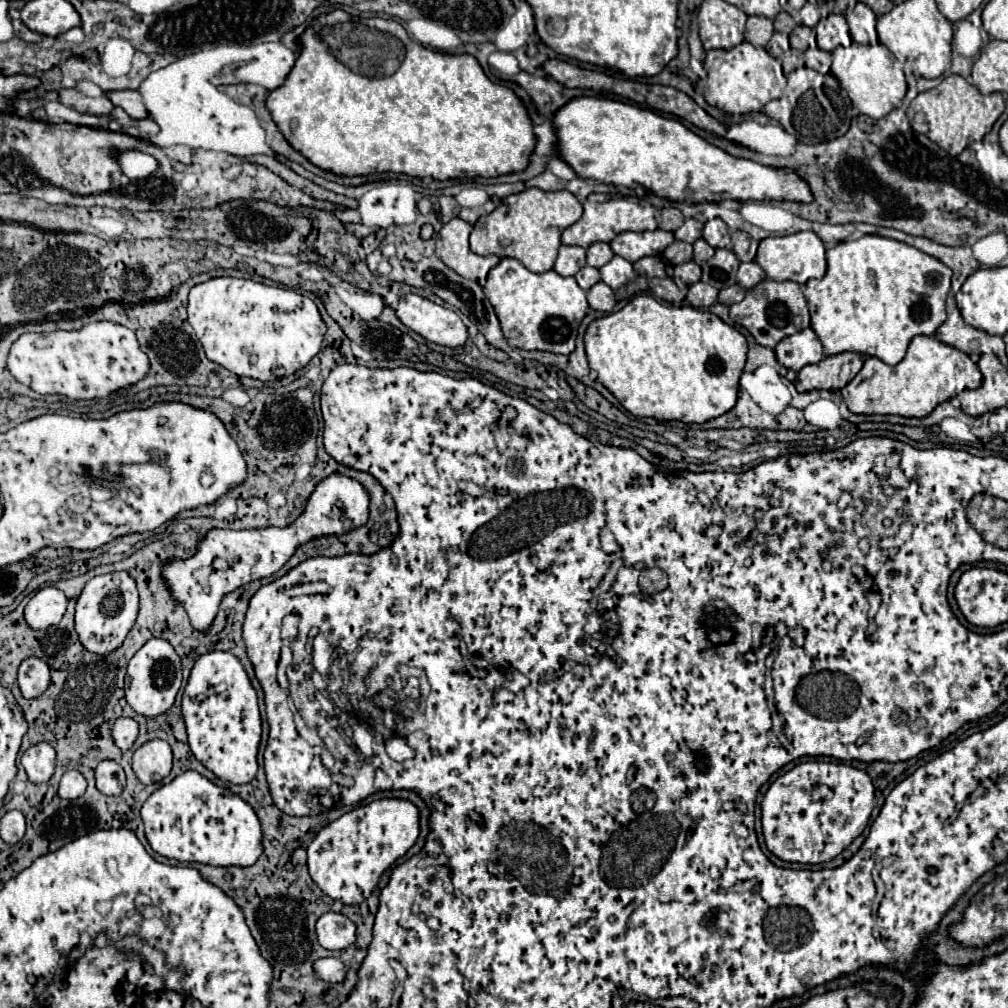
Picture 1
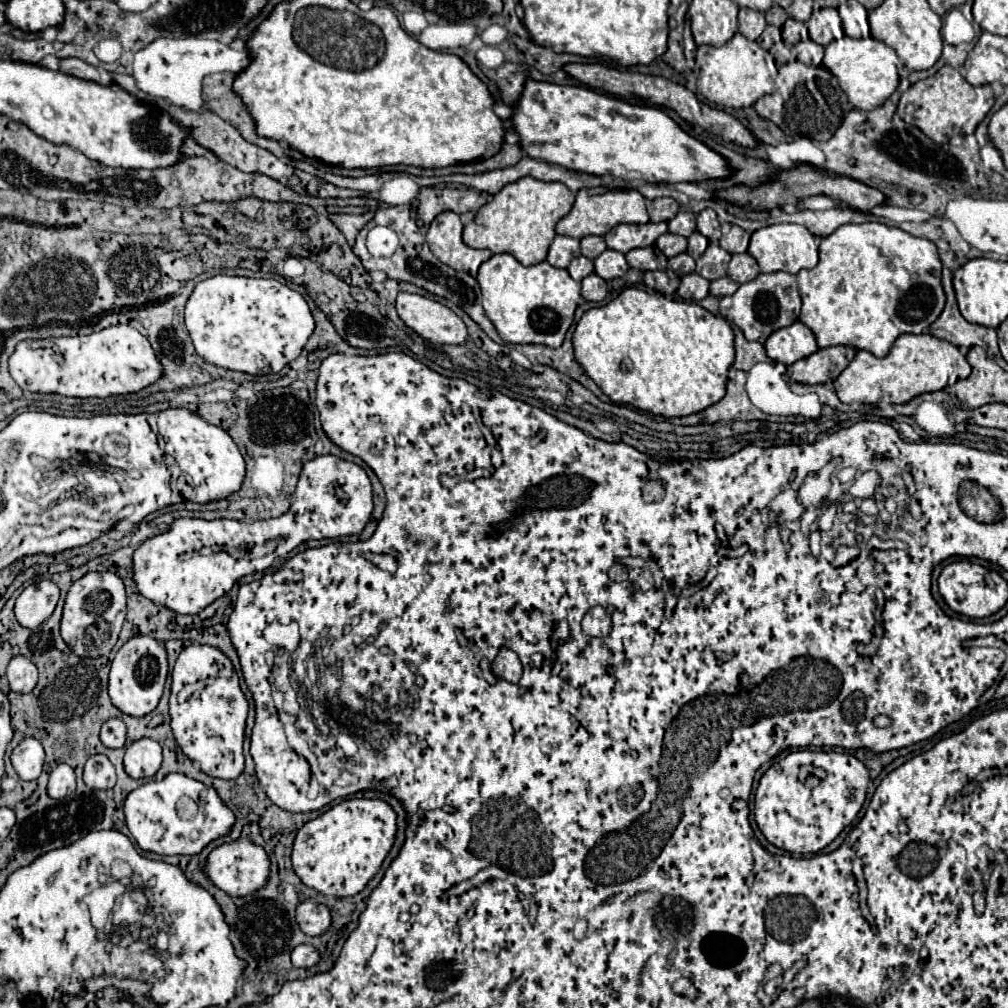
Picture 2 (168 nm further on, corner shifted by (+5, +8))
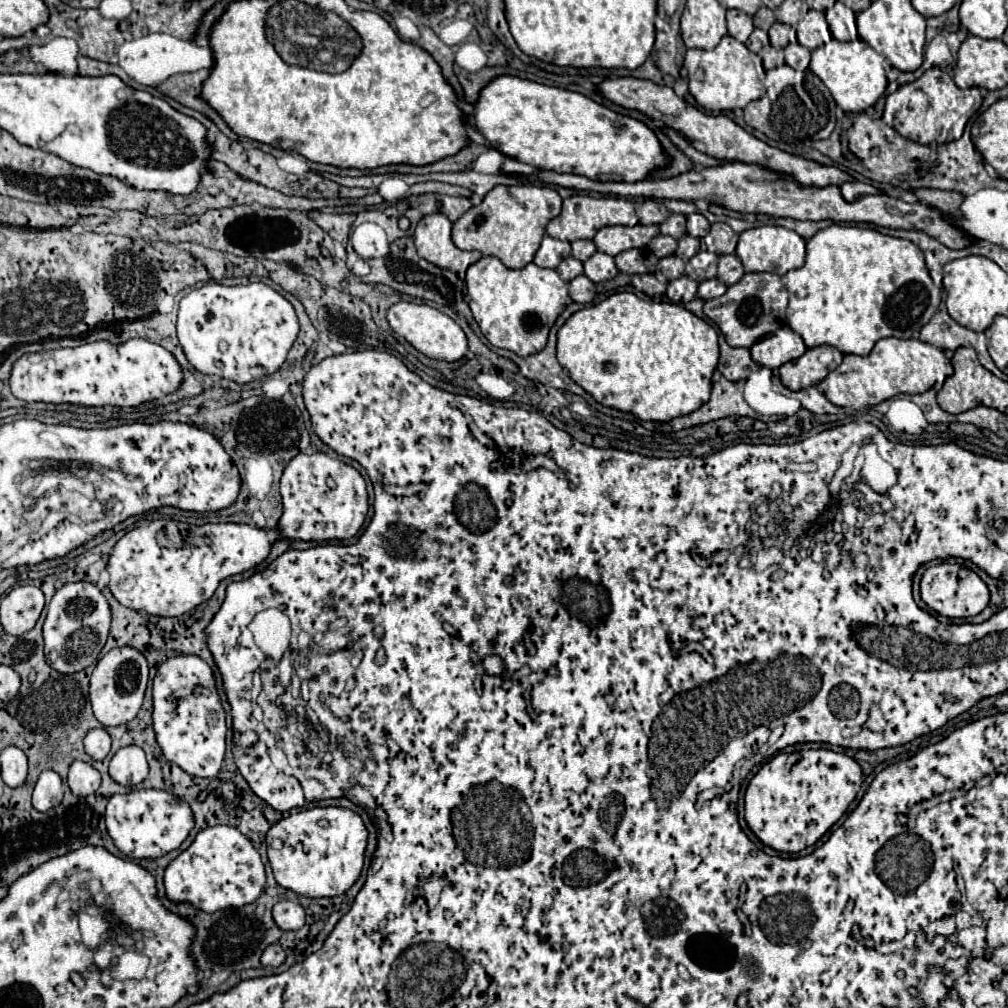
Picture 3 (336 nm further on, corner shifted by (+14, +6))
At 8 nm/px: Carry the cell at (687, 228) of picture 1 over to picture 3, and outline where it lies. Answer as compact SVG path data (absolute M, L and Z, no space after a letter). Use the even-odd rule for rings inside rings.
M672 213L662 225L660 225L662 235L670 235L674 239L680 239L686 235L686 217Z

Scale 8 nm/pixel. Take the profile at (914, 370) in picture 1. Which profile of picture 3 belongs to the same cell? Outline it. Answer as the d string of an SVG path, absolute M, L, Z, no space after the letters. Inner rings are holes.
M886 337L880 339L866 357L844 355L844 361L826 375L818 389L838 407L847 408L848 412L862 407L872 407L900 393L918 395L928 389L939 391L944 381L954 373L950 359L942 349L918 341L918 339L898 339Z

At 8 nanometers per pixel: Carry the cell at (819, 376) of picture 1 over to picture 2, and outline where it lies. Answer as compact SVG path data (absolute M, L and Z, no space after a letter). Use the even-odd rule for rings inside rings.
M837 345L837 347L827 347L819 349L813 355L799 359L789 367L789 375L797 383L827 383L833 375L833 379L853 361L855 357L853 347Z

